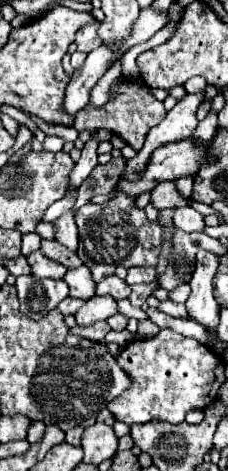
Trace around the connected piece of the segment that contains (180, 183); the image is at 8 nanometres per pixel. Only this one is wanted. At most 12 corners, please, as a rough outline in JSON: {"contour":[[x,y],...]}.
{"contour":[[178,177],[174,181],[180,197],[190,199],[194,177]]}

